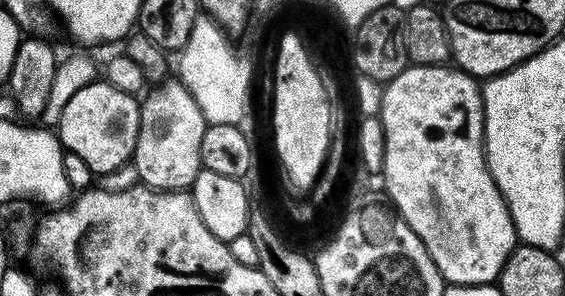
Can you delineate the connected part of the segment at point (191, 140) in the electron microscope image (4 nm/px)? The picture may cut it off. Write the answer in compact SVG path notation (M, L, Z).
M172 77L165 83L158 84L140 103L140 136L136 142L136 151L131 158L131 162L136 163L136 175L140 178L137 180L154 191L182 191L191 188L194 177L198 177L198 173L202 170L200 150L205 126L203 113L179 78Z

